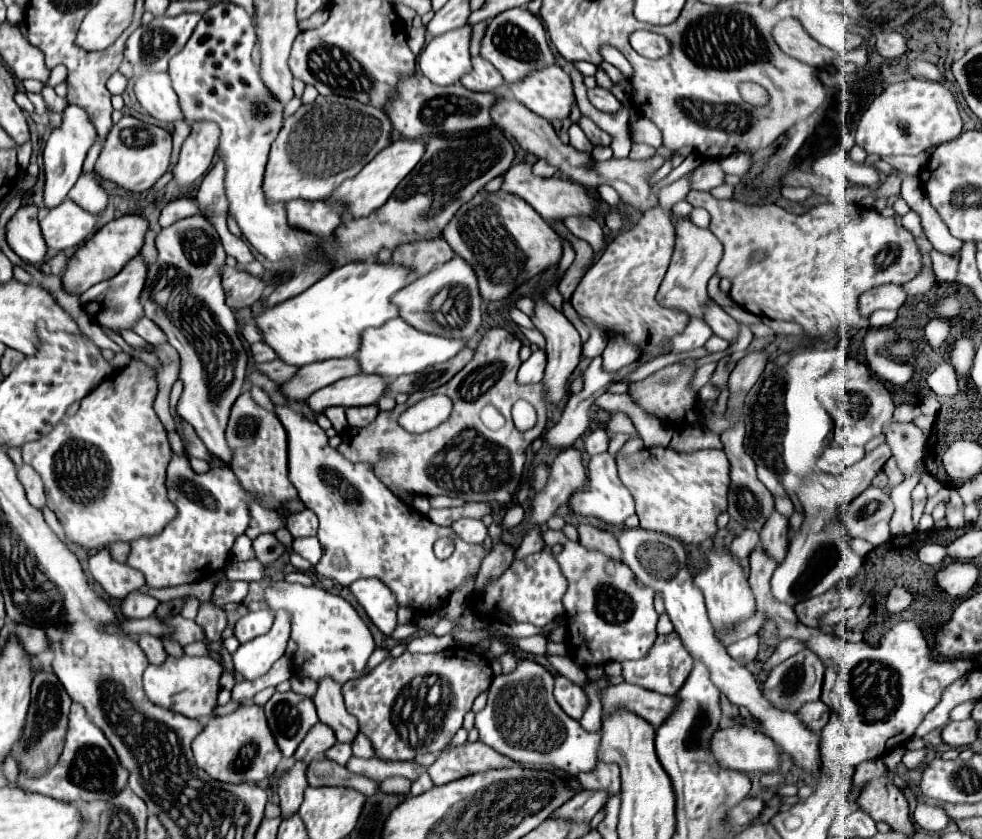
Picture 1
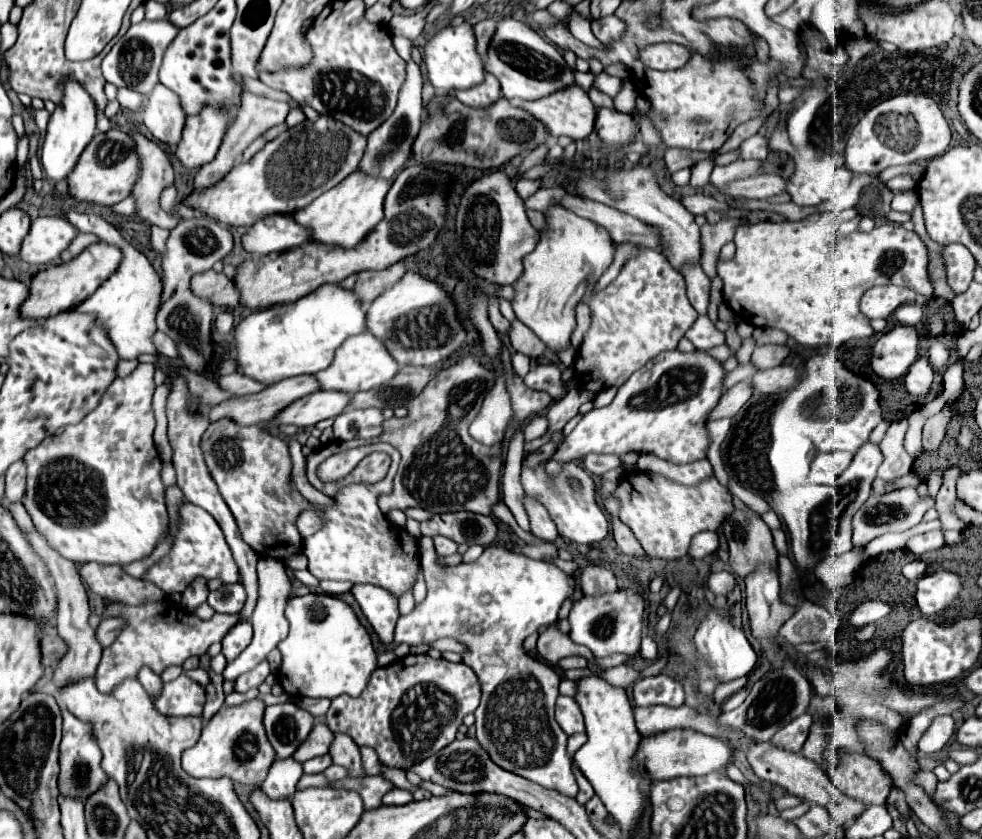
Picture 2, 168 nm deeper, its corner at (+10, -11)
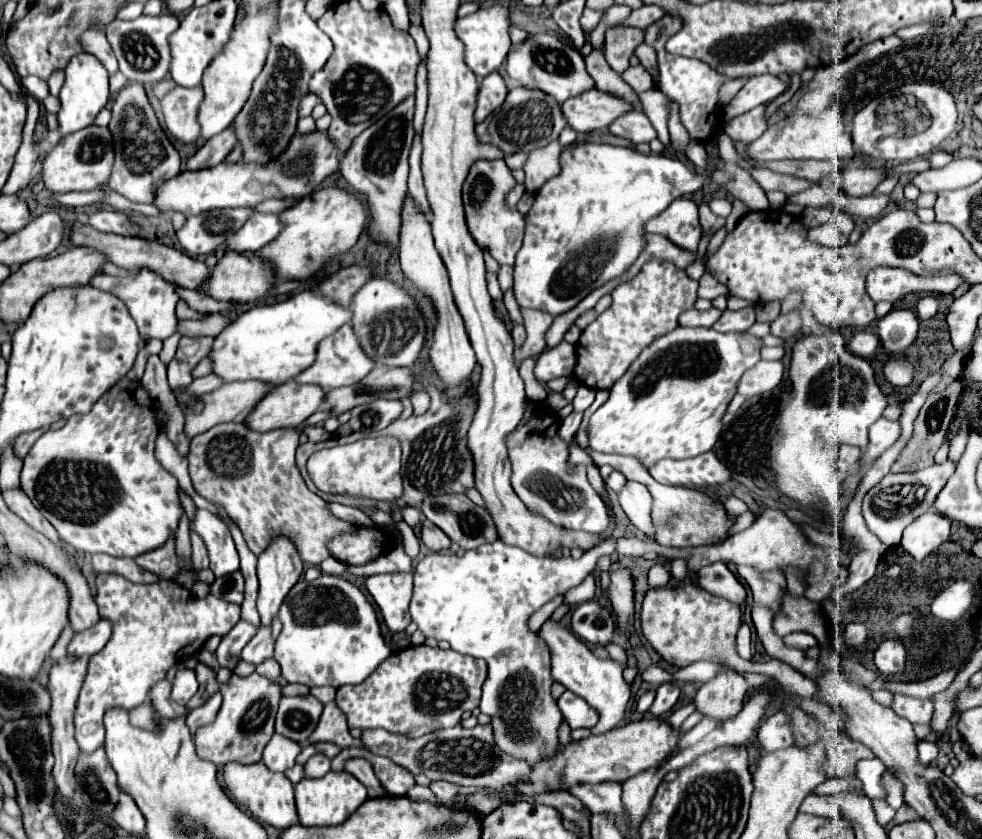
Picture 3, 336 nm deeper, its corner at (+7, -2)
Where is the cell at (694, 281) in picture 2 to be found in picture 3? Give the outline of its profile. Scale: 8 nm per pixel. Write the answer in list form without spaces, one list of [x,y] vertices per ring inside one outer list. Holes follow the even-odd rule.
[[[687,197],[675,199],[661,215],[657,215],[657,219],[651,219],[645,229],[649,233],[667,237],[687,251],[697,251],[697,243],[701,237],[697,203]]]

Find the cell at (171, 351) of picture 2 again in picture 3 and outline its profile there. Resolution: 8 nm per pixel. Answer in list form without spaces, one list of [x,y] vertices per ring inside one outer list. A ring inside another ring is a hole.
[[[209,313],[197,321],[179,321],[177,331],[181,335],[193,335],[193,337],[199,337],[199,335],[213,335],[215,337],[229,323],[231,323],[231,317],[227,313]]]

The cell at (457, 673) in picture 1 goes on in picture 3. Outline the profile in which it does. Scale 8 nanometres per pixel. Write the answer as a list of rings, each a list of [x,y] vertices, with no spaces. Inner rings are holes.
[[[415,645],[391,653],[363,683],[337,689],[337,705],[349,719],[349,727],[387,729],[411,739],[429,731],[447,729],[461,721],[463,711],[473,711],[481,701],[481,685],[487,679],[483,659],[451,649]]]

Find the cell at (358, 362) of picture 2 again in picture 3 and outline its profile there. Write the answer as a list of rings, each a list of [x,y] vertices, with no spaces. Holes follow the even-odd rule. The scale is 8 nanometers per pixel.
[[[341,325],[333,335],[325,337],[319,345],[317,345],[317,357],[313,361],[313,365],[309,365],[305,371],[301,371],[301,375],[295,377],[297,383],[309,383],[309,385],[319,385],[325,391],[329,389],[337,389],[337,387],[345,387],[345,385],[355,385],[359,383],[373,367],[375,363],[361,351],[361,347],[357,347],[357,337],[353,337],[353,331],[349,325]]]

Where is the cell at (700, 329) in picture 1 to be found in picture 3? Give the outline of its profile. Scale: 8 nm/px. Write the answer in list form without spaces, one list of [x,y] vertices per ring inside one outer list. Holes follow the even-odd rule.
[[[747,307],[741,311],[725,311],[721,319],[713,325],[719,331],[747,331],[755,323],[755,309]]]

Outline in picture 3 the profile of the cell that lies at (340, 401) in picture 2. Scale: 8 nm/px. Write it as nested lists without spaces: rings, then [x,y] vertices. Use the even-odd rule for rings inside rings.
[[[295,381],[273,387],[249,413],[245,425],[253,431],[269,431],[283,427],[299,427],[313,415],[325,399],[325,391],[317,385],[297,385]]]

